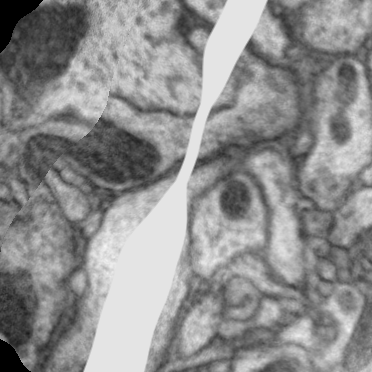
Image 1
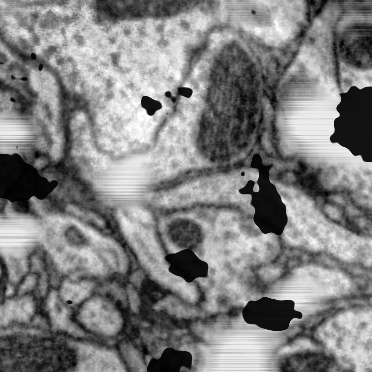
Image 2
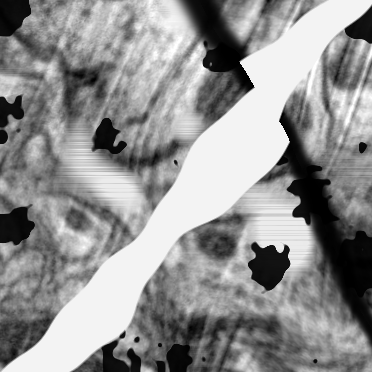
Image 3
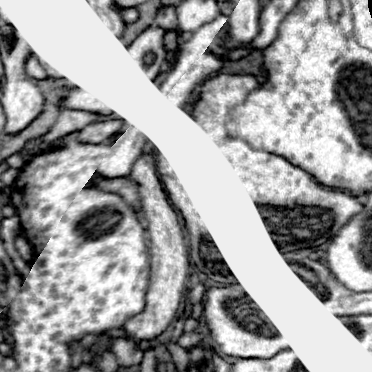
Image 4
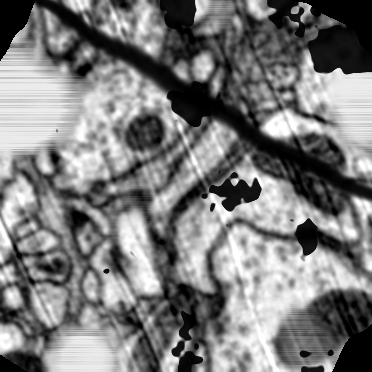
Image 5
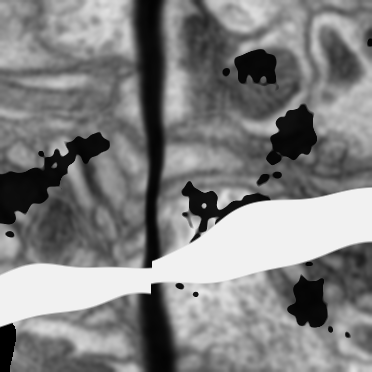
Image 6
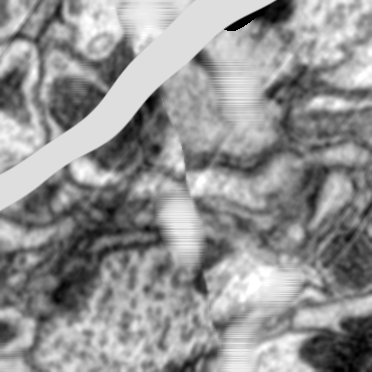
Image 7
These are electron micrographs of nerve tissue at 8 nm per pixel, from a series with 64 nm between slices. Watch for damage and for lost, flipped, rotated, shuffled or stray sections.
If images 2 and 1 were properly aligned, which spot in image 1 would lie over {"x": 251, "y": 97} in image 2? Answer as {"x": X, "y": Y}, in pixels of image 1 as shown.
{"x": 74, "y": 154}

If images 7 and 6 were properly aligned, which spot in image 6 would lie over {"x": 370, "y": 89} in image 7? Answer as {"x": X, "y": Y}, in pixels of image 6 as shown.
{"x": 26, "y": 71}

